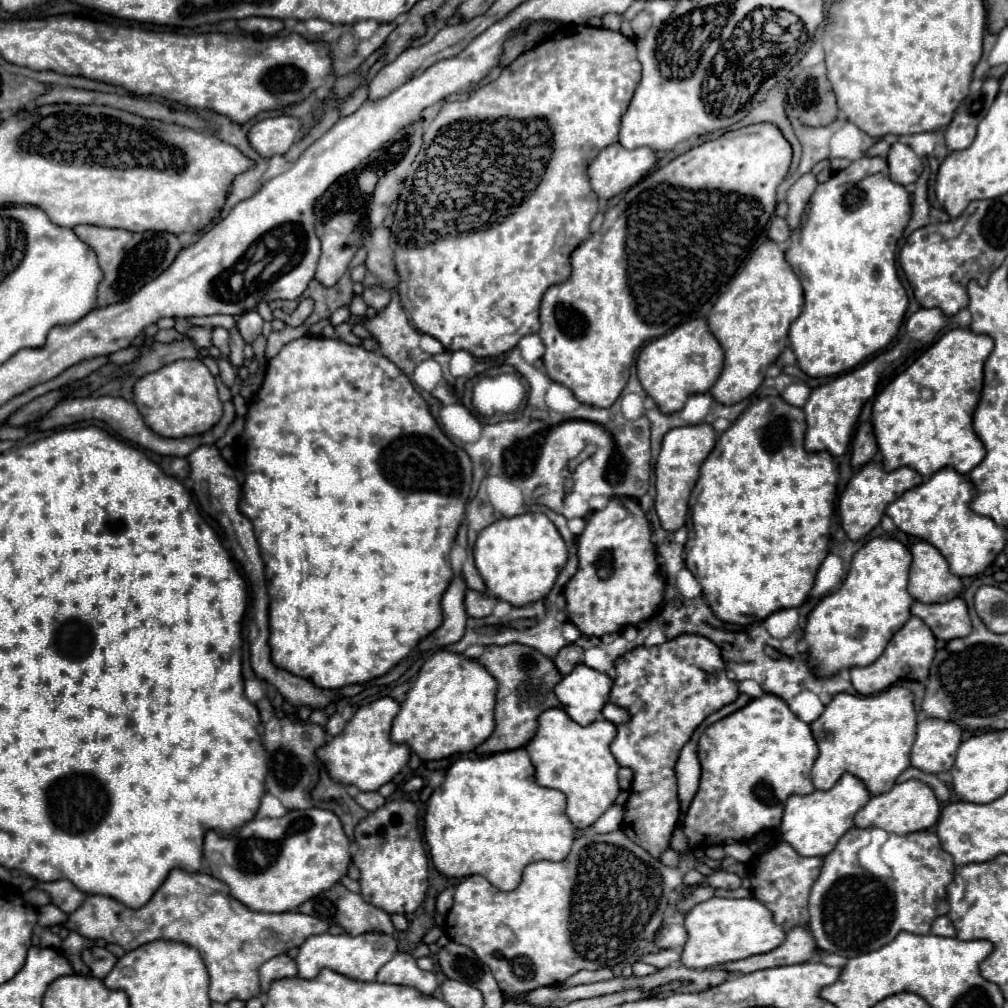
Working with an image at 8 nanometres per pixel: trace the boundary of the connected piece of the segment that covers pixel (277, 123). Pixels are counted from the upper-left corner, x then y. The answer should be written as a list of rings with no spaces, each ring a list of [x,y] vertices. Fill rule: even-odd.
[[[278,115],[252,125],[252,129],[248,131],[248,143],[260,157],[270,159],[274,155],[284,155],[298,139],[298,133],[300,119]]]

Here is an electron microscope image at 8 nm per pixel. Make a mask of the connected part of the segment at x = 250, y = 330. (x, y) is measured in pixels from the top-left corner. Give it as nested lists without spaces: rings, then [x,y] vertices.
[[[246,311],[238,321],[238,329],[242,333],[242,339],[246,343],[252,343],[262,333],[262,323],[264,321],[256,311]]]

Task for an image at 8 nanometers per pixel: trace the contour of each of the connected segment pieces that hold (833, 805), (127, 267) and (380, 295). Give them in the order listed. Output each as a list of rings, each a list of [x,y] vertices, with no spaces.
[[[844,773],[836,785],[828,791],[814,791],[810,795],[792,795],[786,801],[784,817],[780,825],[782,839],[790,843],[804,857],[824,857],[828,855],[838,839],[854,825],[854,815],[870,799],[870,791],[860,779]]]
[[[76,225],[72,231],[84,243],[88,243],[98,255],[98,265],[104,273],[98,285],[98,307],[106,307],[106,305],[128,299],[140,287],[144,287],[146,283],[156,279],[162,271],[166,271],[170,263],[176,259],[178,251],[182,249],[178,237],[166,231],[132,233],[132,231],[108,229],[108,227],[96,227],[96,225]]]
[[[368,287],[368,289],[364,289],[364,293],[362,293],[362,299],[366,301],[366,305],[368,307],[372,307],[372,309],[376,309],[376,311],[382,311],[388,303],[390,303],[390,293],[386,291],[386,289],[382,289],[382,287]]]

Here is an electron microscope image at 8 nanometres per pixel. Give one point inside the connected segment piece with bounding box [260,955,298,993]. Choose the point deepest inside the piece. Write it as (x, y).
(280, 967)

